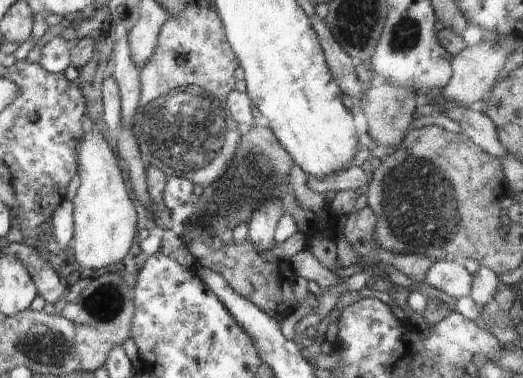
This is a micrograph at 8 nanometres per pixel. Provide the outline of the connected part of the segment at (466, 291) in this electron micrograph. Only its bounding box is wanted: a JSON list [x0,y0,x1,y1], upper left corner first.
[425,259,472,300]

